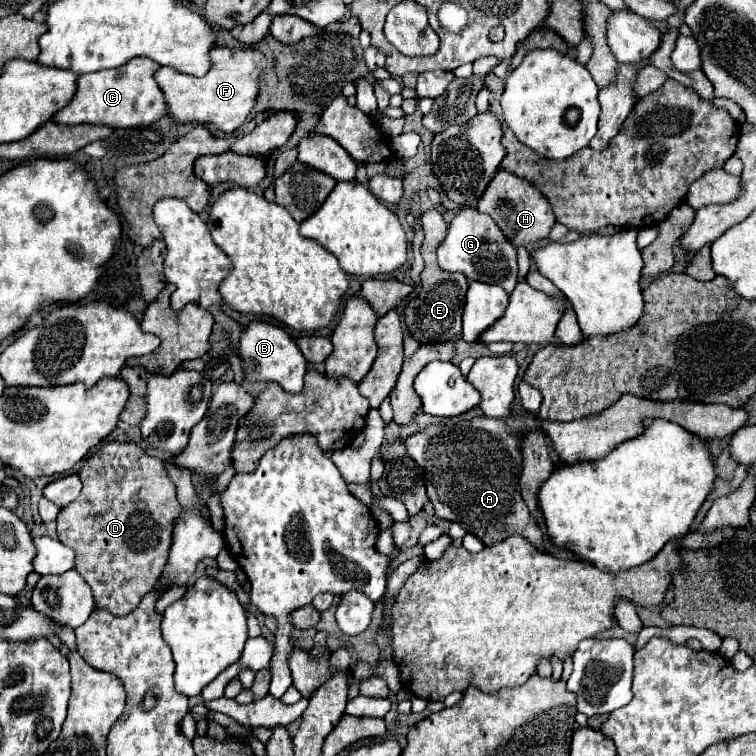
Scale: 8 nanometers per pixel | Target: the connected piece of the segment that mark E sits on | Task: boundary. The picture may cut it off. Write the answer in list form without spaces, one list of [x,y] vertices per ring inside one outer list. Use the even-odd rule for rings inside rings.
[[[427,210],[421,216],[421,224],[423,224],[423,232],[425,232],[425,240],[421,246],[421,252],[425,258],[425,270],[421,274],[423,286],[417,290],[415,298],[409,300],[409,306],[405,308],[403,326],[407,332],[411,332],[415,336],[417,342],[431,344],[431,342],[445,342],[445,340],[453,340],[453,338],[461,336],[461,314],[463,314],[465,292],[469,288],[469,282],[463,274],[445,272],[437,264],[437,248],[441,246],[441,242],[447,236],[447,224],[445,224],[443,216],[437,210]]]

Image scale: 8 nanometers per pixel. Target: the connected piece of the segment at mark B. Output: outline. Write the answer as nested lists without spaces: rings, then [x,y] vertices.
[[[251,322],[241,334],[239,352],[243,358],[245,380],[249,380],[249,382],[277,382],[277,384],[281,384],[281,388],[285,392],[291,392],[291,394],[301,392],[303,378],[307,372],[307,360],[283,328],[267,324],[267,322]]]

